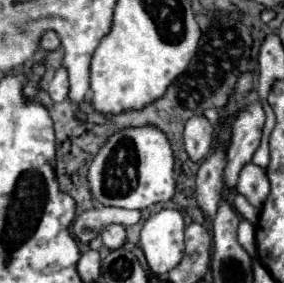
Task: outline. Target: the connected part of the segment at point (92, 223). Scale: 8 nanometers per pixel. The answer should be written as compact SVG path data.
M105 207L105 209L89 209L83 211L73 221L73 235L81 243L91 243L107 225L119 223L119 225L135 225L141 217L141 211L129 211L119 207Z

